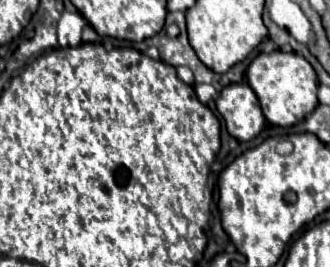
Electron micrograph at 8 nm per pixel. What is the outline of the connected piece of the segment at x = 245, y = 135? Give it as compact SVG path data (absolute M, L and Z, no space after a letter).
M247 83L225 87L217 99L217 111L223 115L229 135L239 141L257 137L265 123L259 99Z

